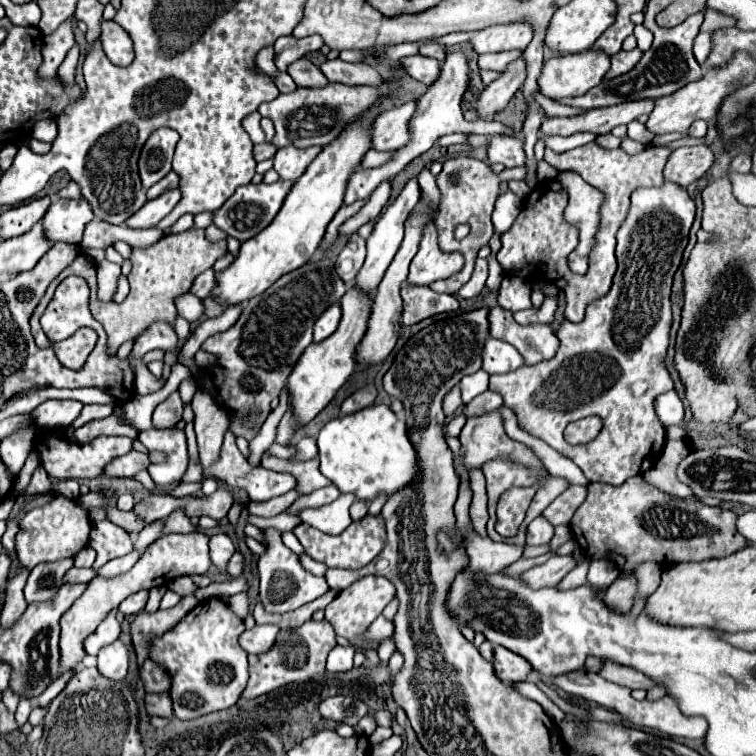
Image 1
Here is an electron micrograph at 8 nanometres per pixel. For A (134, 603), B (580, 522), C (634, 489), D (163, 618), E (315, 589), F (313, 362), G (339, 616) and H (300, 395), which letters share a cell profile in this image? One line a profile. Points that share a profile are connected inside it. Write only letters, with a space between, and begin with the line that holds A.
A
B C
D
E
F H
G

